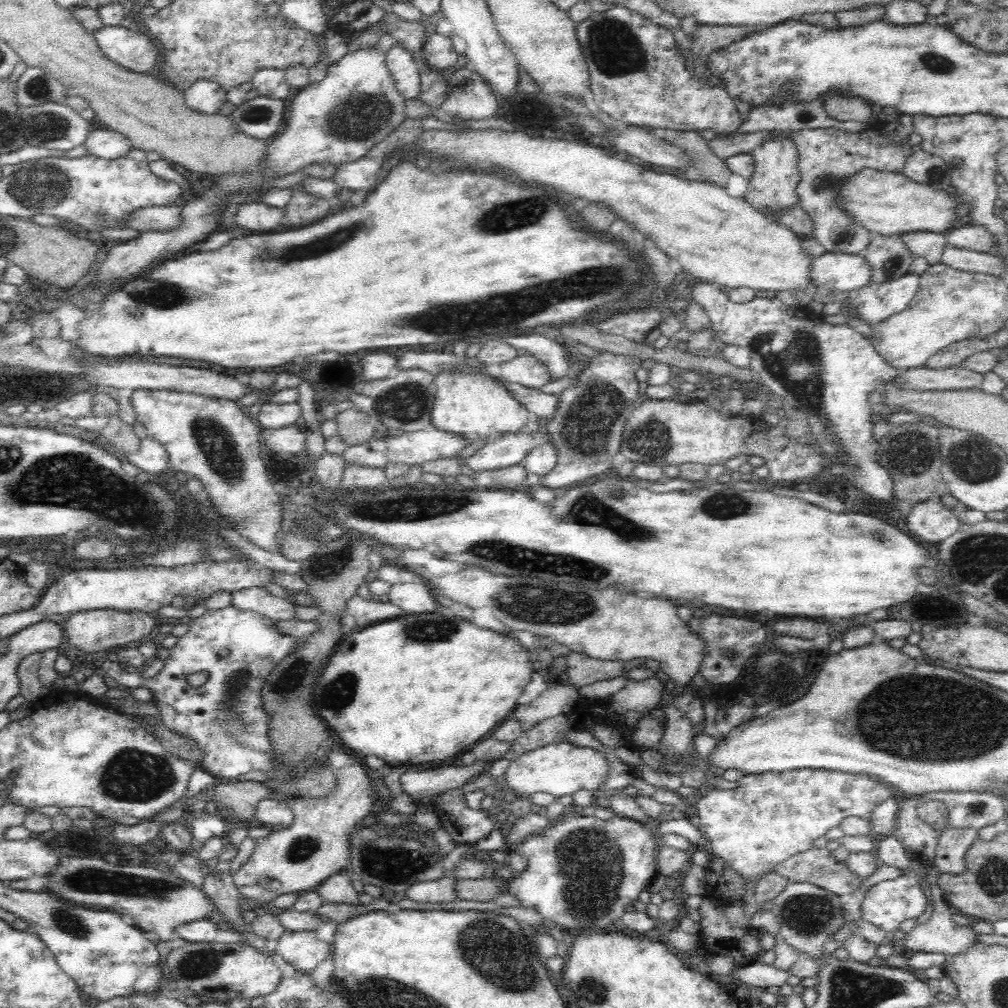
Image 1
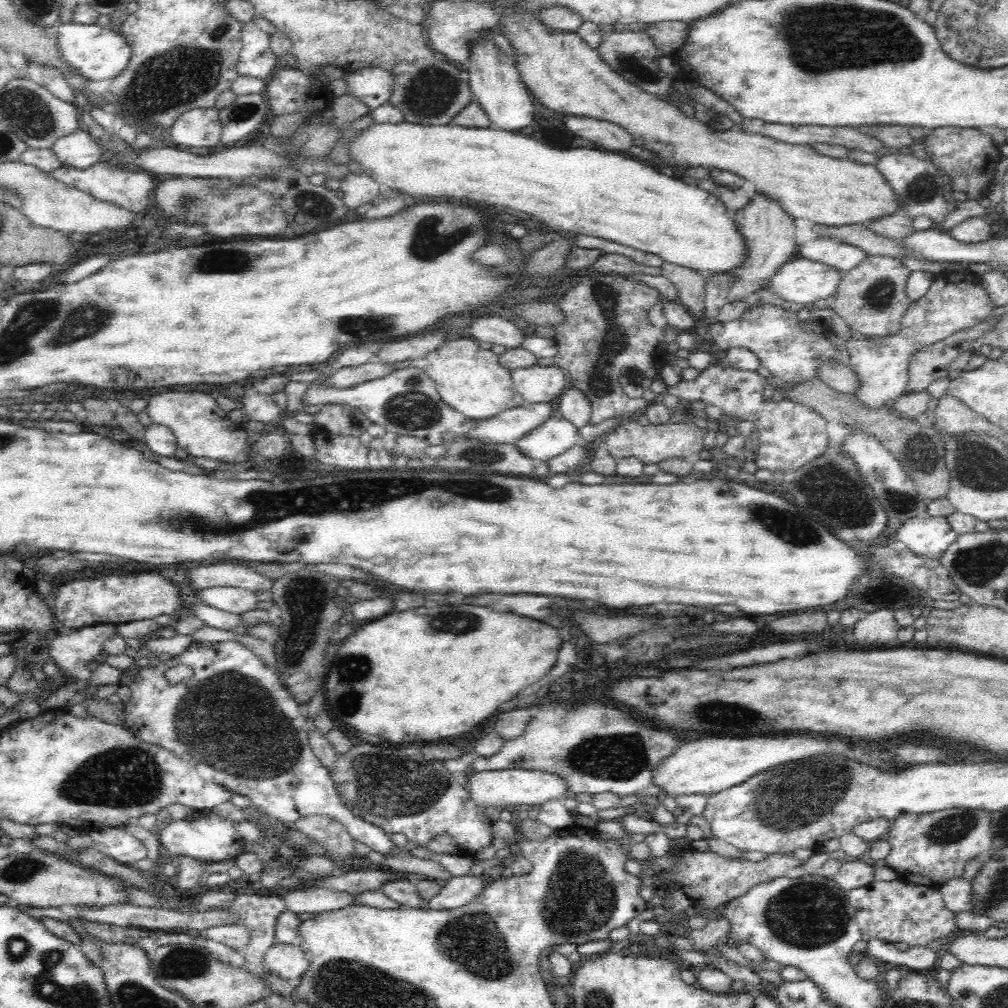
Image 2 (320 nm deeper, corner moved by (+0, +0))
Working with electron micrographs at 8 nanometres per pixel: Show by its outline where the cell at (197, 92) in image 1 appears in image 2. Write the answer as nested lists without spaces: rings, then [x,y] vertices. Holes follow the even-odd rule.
[[[215,106],[195,108],[177,118],[169,130],[170,140],[176,148],[212,148],[220,144],[221,128]]]

